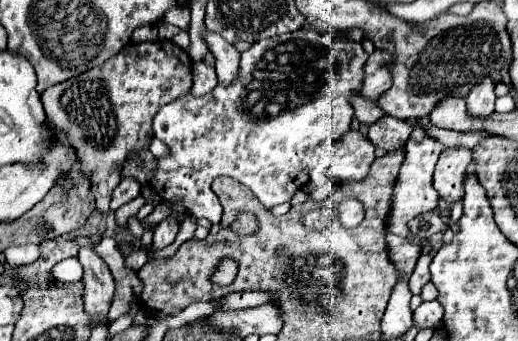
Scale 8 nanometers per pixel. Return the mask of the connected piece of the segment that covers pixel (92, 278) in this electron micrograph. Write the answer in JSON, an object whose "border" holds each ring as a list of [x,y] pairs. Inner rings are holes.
{"border":[[[91,244],[79,250],[79,262],[85,268],[83,282],[85,282],[85,310],[93,316],[93,320],[101,320],[107,316],[115,280],[109,272],[109,266],[103,258],[93,250]]]}

